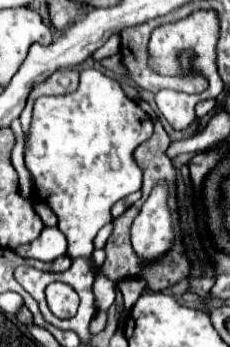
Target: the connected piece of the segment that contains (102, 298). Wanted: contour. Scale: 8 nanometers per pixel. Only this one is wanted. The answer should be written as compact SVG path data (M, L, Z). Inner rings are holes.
M92 263L92 271L95 274L92 291L98 301L98 311L106 311L116 299L115 283L106 278L102 273L95 271L95 263Z

